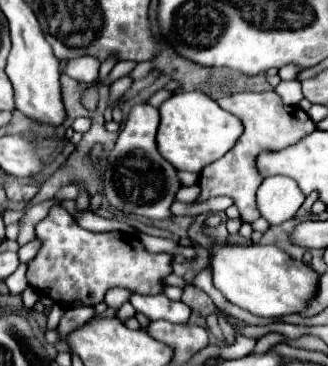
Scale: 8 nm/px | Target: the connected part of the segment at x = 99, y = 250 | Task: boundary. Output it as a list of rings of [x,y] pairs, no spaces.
[[[52,206],[48,216],[36,224],[36,238],[40,238],[44,244],[34,260],[28,262],[26,280],[32,288],[48,294],[62,306],[96,306],[104,300],[104,294],[114,288],[130,288],[134,292],[142,294],[160,294],[162,292],[162,280],[172,272],[172,256],[170,254],[152,254],[144,248],[144,244],[138,240],[136,234],[124,234],[124,232],[90,232],[78,226],[78,222],[68,214],[62,206]]]

